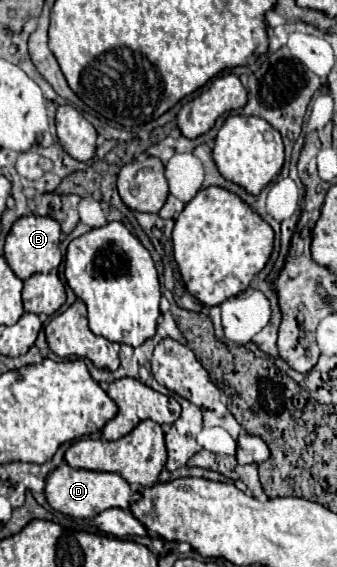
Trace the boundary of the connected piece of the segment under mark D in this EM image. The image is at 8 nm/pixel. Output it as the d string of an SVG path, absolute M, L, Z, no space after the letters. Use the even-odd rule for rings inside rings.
M62 464L48 474L44 494L54 510L76 518L94 518L106 508L128 508L130 502L140 498L140 494L134 492L134 488L120 474L76 470L68 464Z

